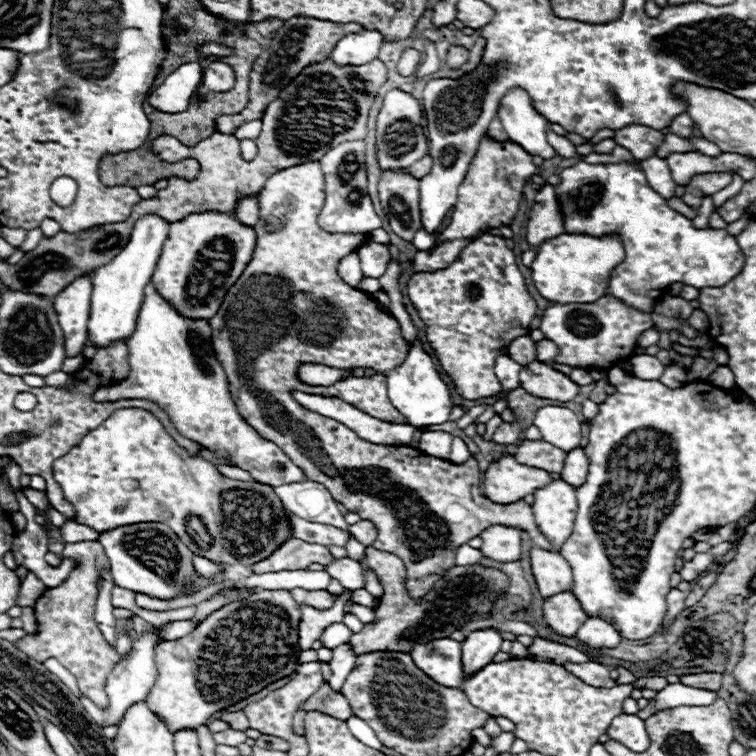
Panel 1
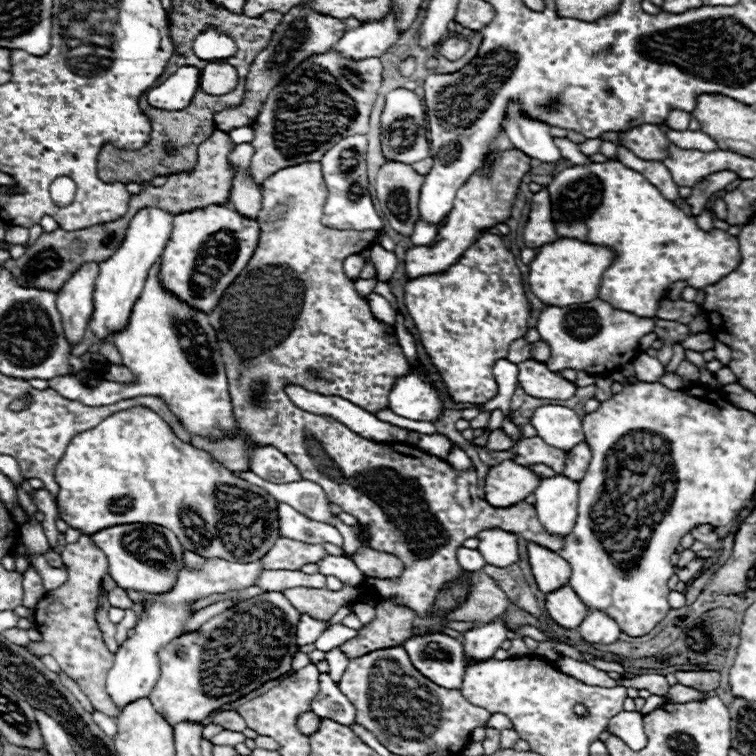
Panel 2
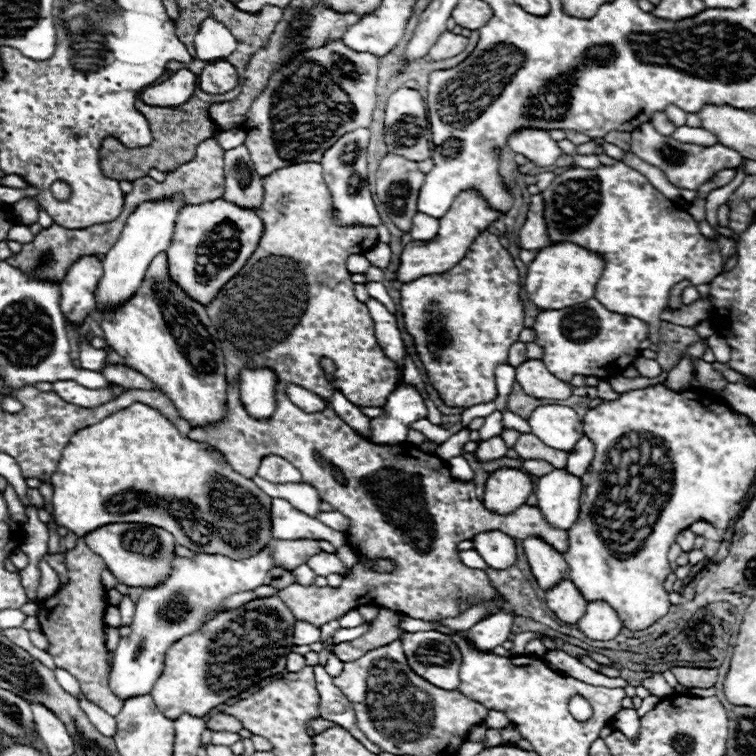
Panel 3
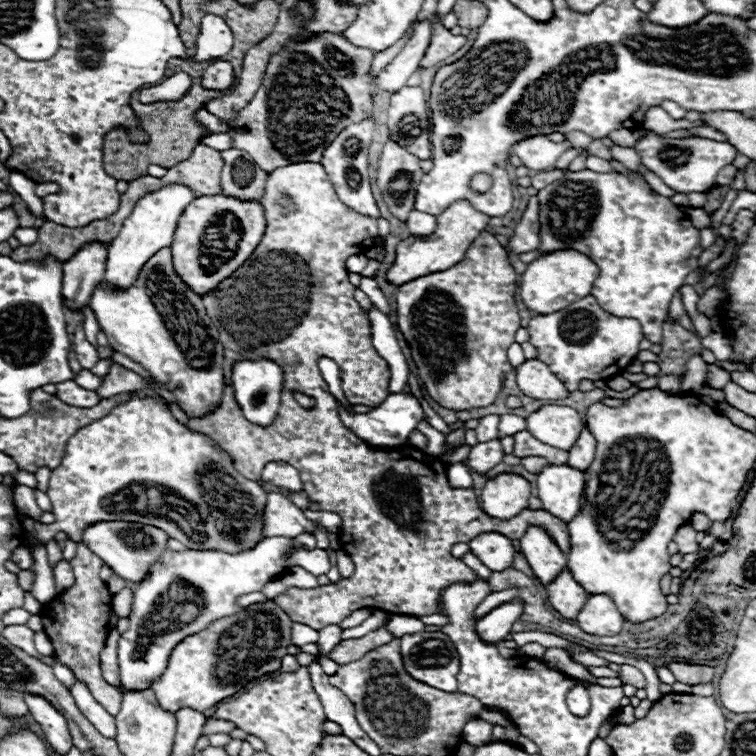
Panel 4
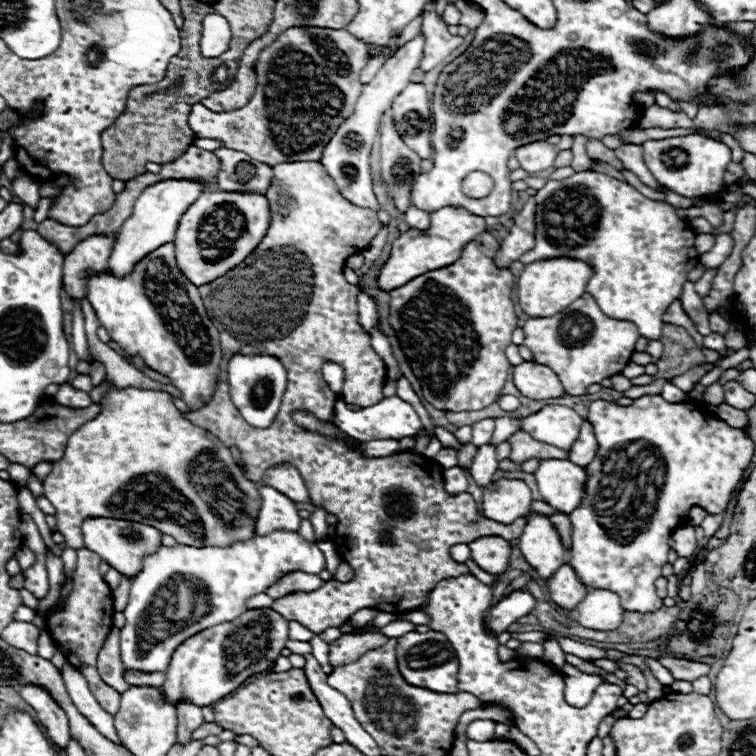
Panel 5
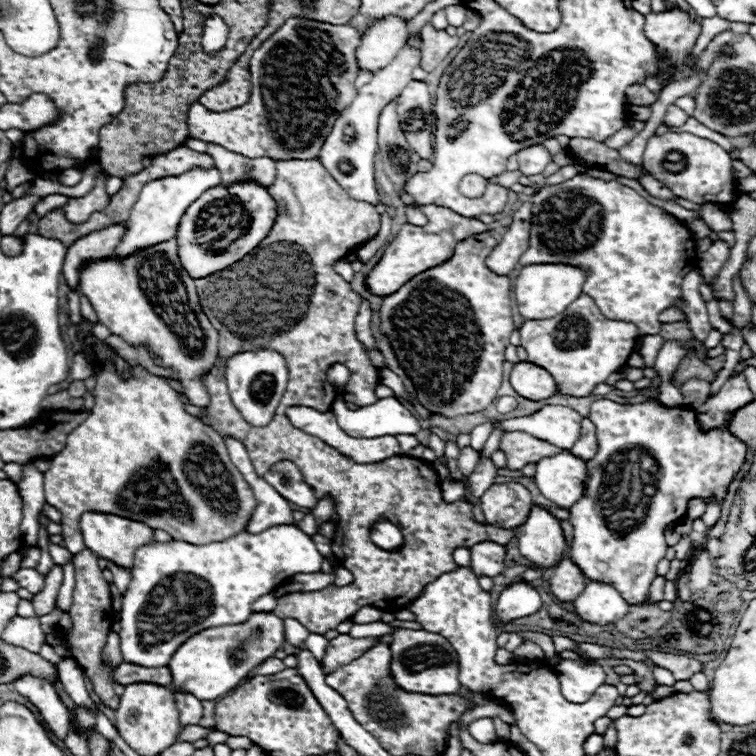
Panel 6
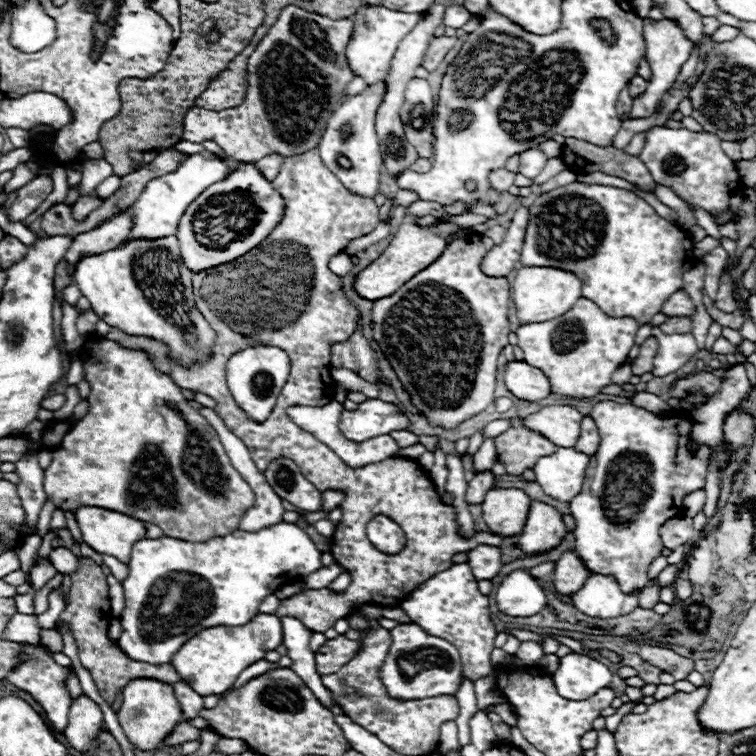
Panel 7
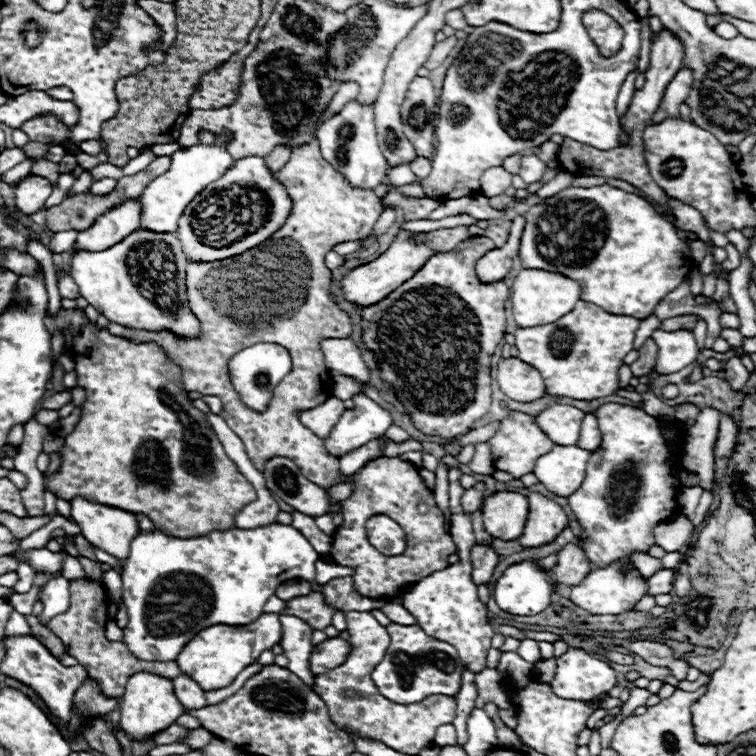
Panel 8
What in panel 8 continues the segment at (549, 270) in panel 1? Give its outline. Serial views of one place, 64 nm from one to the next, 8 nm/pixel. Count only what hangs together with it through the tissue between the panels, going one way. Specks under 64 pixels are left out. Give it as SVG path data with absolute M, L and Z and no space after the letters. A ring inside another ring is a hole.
M528 268L520 270L510 290L512 290L510 300L512 300L514 320L518 322L520 328L556 322L560 316L568 314L574 308L574 304L580 300L580 284L576 280L548 270L528 270Z

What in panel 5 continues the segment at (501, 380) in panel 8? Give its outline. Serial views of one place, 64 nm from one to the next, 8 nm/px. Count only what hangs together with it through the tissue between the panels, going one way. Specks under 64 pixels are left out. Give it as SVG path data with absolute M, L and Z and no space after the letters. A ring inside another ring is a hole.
M522 362L514 366L514 384L522 396L532 400L546 400L546 398L560 398L564 396L564 386L558 376L538 362Z

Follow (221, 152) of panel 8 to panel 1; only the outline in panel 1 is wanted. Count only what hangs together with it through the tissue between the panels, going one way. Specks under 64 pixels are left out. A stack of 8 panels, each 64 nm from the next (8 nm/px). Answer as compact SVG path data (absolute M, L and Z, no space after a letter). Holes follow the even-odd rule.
M144 216L136 222L132 238L128 246L112 258L112 262L100 266L92 276L92 298L90 298L90 320L88 320L88 336L96 348L106 348L112 342L120 342L130 338L136 328L138 310L144 302L144 288L152 278L156 262L160 258L168 222L158 216Z

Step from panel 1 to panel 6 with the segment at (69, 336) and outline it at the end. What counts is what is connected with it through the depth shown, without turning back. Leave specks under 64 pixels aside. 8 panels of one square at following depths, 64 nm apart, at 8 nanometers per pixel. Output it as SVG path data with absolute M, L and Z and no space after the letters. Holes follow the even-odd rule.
M124 224L110 226L100 232L92 232L84 238L78 238L66 254L64 260L64 278L70 286L70 290L78 290L80 284L80 270L90 260L108 258L114 254L114 248L118 246L120 238L124 234Z

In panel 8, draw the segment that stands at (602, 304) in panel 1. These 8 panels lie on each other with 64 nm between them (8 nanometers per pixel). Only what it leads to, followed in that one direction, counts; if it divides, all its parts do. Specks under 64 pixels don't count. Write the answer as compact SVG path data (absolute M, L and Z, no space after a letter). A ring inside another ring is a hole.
M580 300L572 312L558 318L556 322L550 322L548 326L544 324L544 326L532 326L532 328L518 328L514 336L516 336L516 348L520 350L520 360L540 370L542 378L546 378L548 394L568 396L576 400L594 400L600 396L614 394L618 390L618 368L622 366L624 356L632 350L638 324L640 320L632 316L608 314L602 308Z

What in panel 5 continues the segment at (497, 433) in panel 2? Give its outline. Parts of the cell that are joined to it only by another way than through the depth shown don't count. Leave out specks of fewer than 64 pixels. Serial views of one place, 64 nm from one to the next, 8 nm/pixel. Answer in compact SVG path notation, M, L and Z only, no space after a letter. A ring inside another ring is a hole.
M484 444L478 446L474 460L470 464L470 474L472 478L484 488L488 482L492 482L492 474L498 468L498 458L496 458L496 446L492 444Z

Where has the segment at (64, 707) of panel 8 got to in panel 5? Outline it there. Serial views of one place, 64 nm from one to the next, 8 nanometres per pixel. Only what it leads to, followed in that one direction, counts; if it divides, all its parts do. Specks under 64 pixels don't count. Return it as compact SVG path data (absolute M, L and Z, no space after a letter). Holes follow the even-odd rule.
M24 686L24 688L20 688L20 696L38 712L36 718L46 728L48 738L58 748L66 748L68 740L70 740L68 718L64 714L64 710L60 710L60 706L56 706L56 702L50 698L50 694L36 686Z

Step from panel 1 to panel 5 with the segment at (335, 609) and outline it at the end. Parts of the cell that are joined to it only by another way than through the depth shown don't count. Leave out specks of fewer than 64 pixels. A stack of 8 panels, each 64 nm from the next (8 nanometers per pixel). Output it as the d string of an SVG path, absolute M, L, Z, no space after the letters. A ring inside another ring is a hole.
M288 622L288 624L290 624L290 634L288 634L288 638L290 638L290 640L308 642L310 638L314 638L314 636L316 636L312 630L308 630L306 626L302 626L300 622Z

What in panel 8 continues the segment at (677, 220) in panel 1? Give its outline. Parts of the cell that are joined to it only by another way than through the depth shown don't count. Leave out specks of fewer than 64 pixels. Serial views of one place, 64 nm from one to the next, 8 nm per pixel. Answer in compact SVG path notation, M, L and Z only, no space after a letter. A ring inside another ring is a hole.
M614 186L564 188L558 194L544 198L526 212L526 226L520 240L520 260L524 268L552 270L568 278L576 278L582 288L582 300L592 302L616 316L648 318L658 302L678 288L684 276L696 266L690 256L690 246L676 232L676 226L664 220L644 198L624 192Z

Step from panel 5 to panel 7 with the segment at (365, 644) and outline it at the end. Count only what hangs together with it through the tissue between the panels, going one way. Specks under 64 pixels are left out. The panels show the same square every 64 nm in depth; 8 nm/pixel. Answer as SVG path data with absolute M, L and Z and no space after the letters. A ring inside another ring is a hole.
M340 634L334 640L328 640L316 652L316 670L320 670L320 674L336 672L340 666L350 662L358 654L360 646L362 646L360 642L348 640L348 638L344 638L344 634Z

